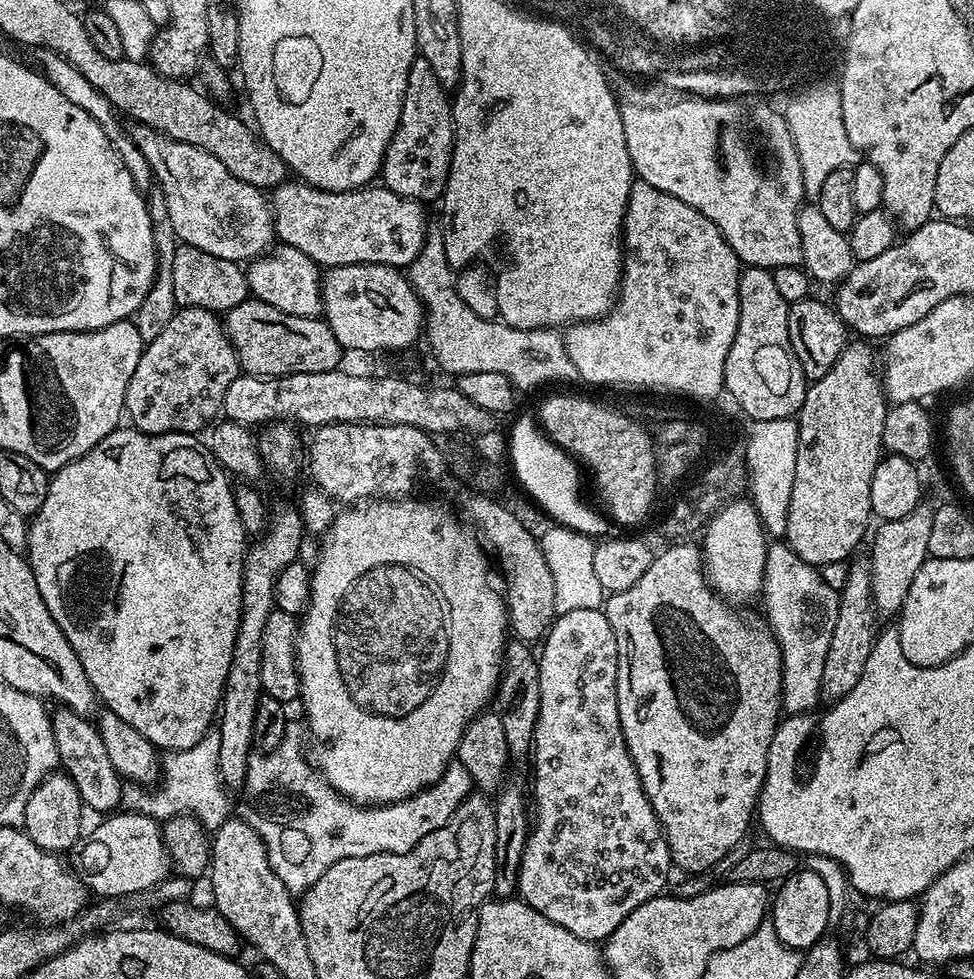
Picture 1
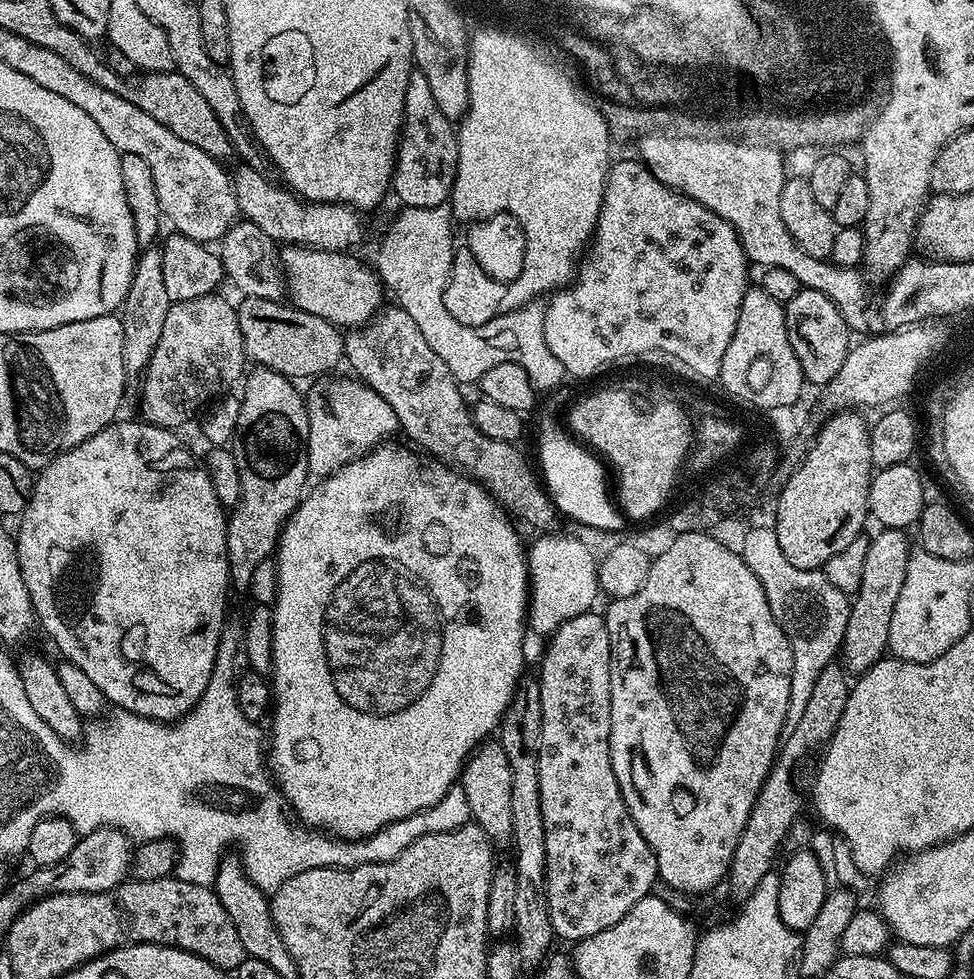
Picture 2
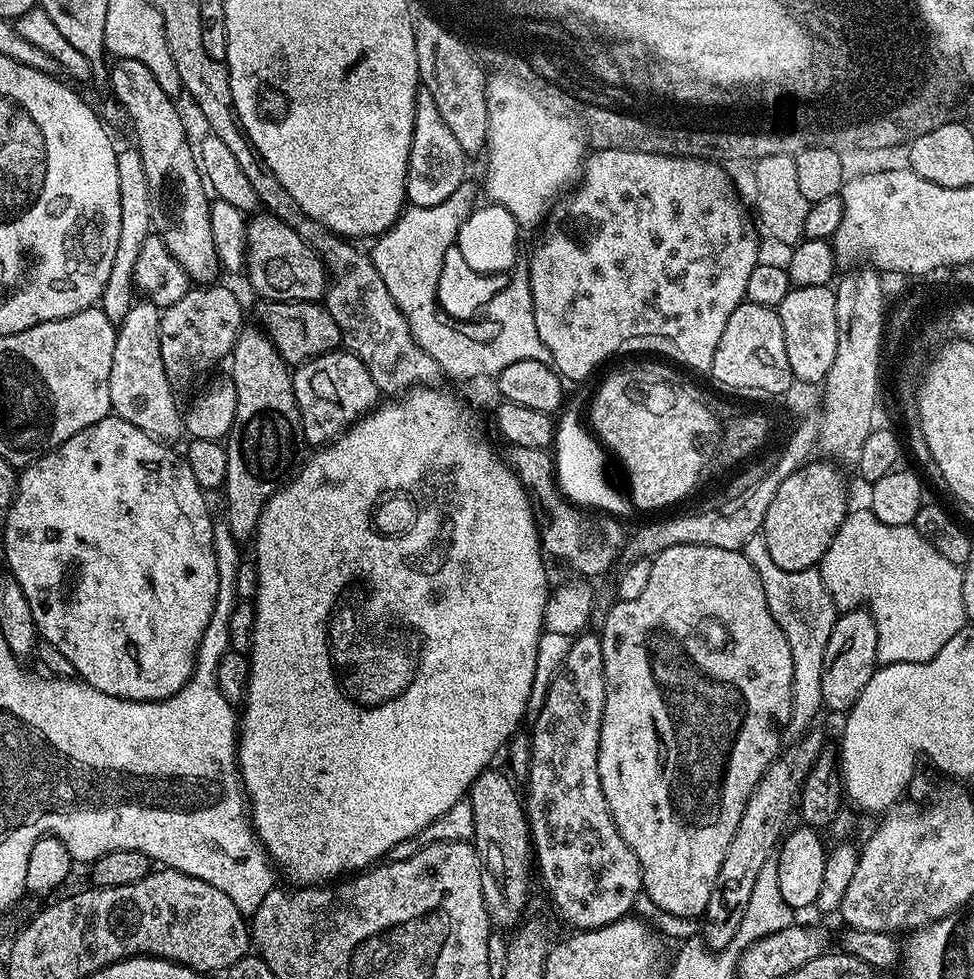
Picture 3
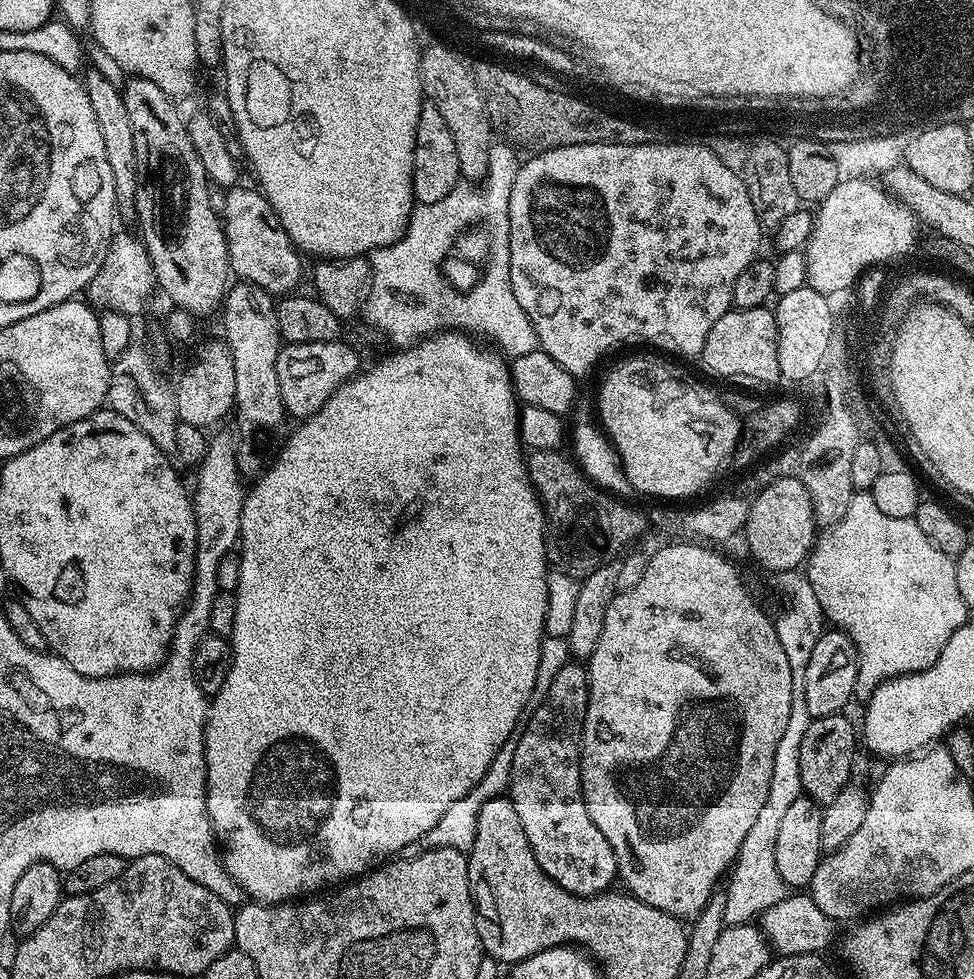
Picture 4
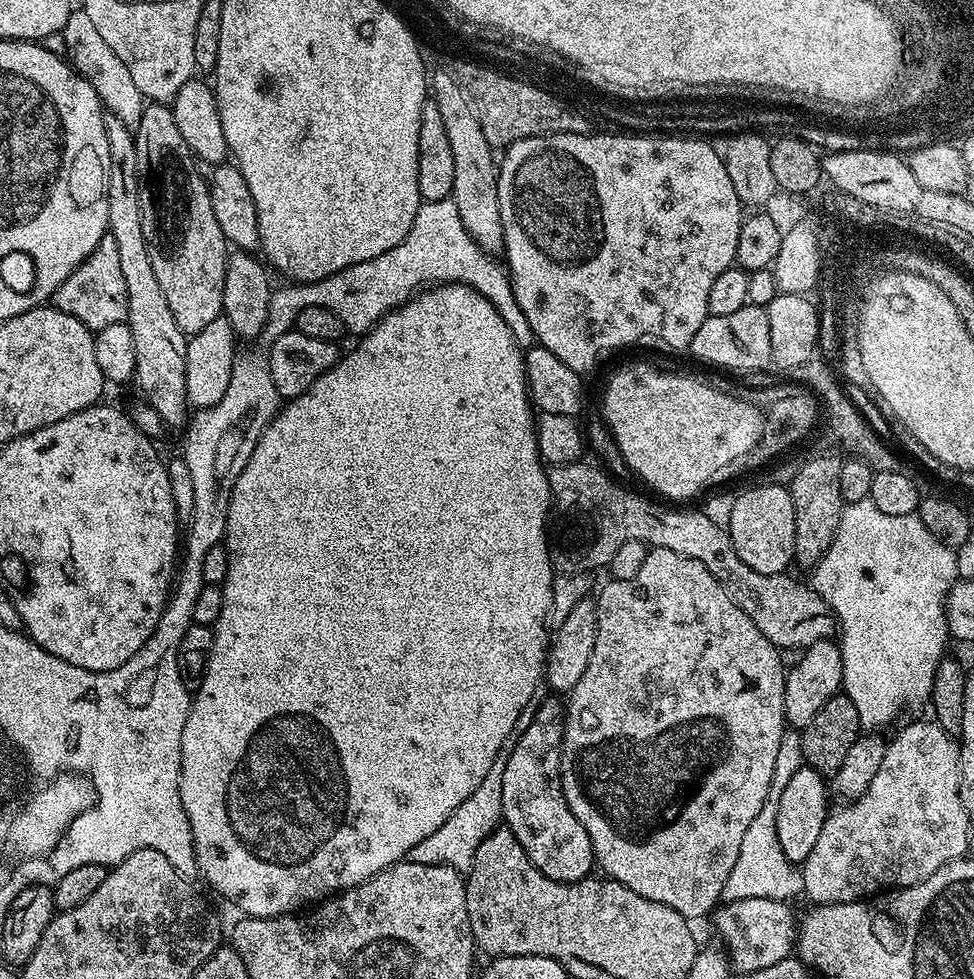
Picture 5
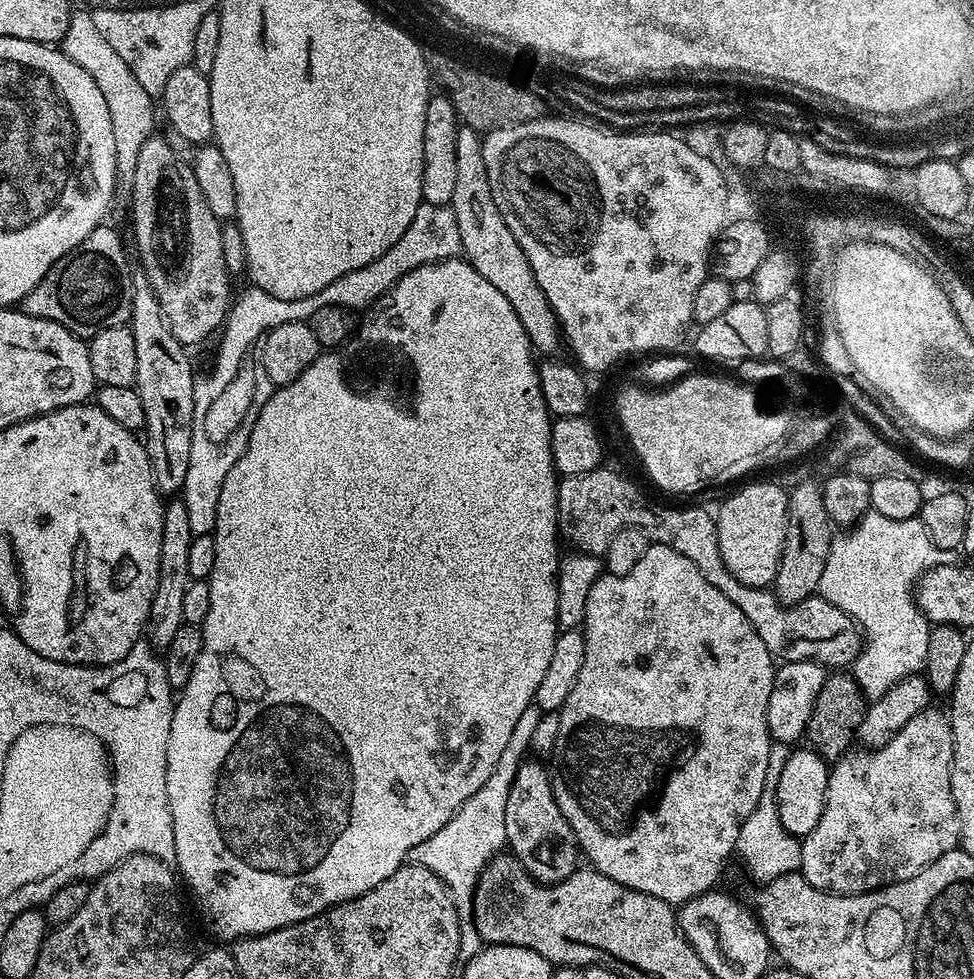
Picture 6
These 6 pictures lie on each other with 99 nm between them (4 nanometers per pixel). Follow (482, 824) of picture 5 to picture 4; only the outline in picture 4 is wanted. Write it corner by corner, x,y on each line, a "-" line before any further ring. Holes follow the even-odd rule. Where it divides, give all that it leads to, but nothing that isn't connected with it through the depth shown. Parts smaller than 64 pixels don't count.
550,636
545,637
541,641
538,676
535,678
534,690
531,692
526,706
522,708
522,713
518,716
518,721
514,724
510,737
506,738
506,742
502,744
502,749
498,750
494,762
490,766
490,770
486,770
482,782
478,782
478,786
474,790
470,790
470,794
466,794
466,798
454,802
454,806
450,806
450,810
446,810
444,819
438,822
438,826
434,826
429,830
421,840
410,842
410,846
406,846
400,852
399,859
418,858
418,854
428,852
432,848
453,848
465,854
472,849
474,846
474,834
478,834
478,816
482,810
482,806
486,802
493,800
495,796
504,796
507,793
518,743
526,732
526,727
530,726
530,718
533,717
533,713
535,710
538,710
538,706
545,700
554,675
558,674
558,671
561,670
562,666
569,663
569,660
570,650
567,639
556,639

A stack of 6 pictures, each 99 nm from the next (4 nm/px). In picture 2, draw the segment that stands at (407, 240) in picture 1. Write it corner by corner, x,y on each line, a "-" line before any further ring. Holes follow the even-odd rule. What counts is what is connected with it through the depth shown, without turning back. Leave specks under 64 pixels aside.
241,163
237,172
231,173
240,216
258,226
264,234
281,245
301,244
303,248
317,248
323,252
348,252
364,236
361,213
343,204
305,203
291,190
285,190
269,177
258,174
248,164

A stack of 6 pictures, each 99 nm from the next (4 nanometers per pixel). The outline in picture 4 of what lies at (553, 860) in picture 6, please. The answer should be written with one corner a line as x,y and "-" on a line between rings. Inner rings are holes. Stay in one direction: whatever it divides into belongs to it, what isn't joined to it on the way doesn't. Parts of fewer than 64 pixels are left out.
569,662
554,675
545,700
530,718
530,726
526,727
514,755
506,793
507,799
518,810
518,818
526,830
526,842
530,850
534,850
534,858
538,858
538,866
542,866
548,877
562,886
562,890
575,896
597,896
600,892
607,892
613,887
612,879
615,881
618,876
614,850
610,850
610,842
606,842
602,830
594,826
580,792
580,739
584,733
587,705
588,673
585,665

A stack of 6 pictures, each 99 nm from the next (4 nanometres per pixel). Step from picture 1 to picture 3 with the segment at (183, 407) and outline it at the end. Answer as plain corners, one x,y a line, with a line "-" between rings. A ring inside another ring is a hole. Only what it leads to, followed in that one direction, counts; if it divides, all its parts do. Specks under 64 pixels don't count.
220,282
189,287
188,293
178,298
174,306
163,309
160,313
162,366
173,389
190,387
219,360
227,361
245,324
239,298
230,289
223,288

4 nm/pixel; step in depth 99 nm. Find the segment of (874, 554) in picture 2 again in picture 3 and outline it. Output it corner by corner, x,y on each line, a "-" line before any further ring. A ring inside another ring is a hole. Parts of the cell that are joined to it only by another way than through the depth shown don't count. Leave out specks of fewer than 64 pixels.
857,606
851,610
841,611
830,634
830,642
826,642
822,662
823,707
829,708
832,712
840,712
839,714
847,713
848,709
856,705
856,699
860,697
862,690
866,690
866,682
870,682
878,667
877,617
867,607
865,608

